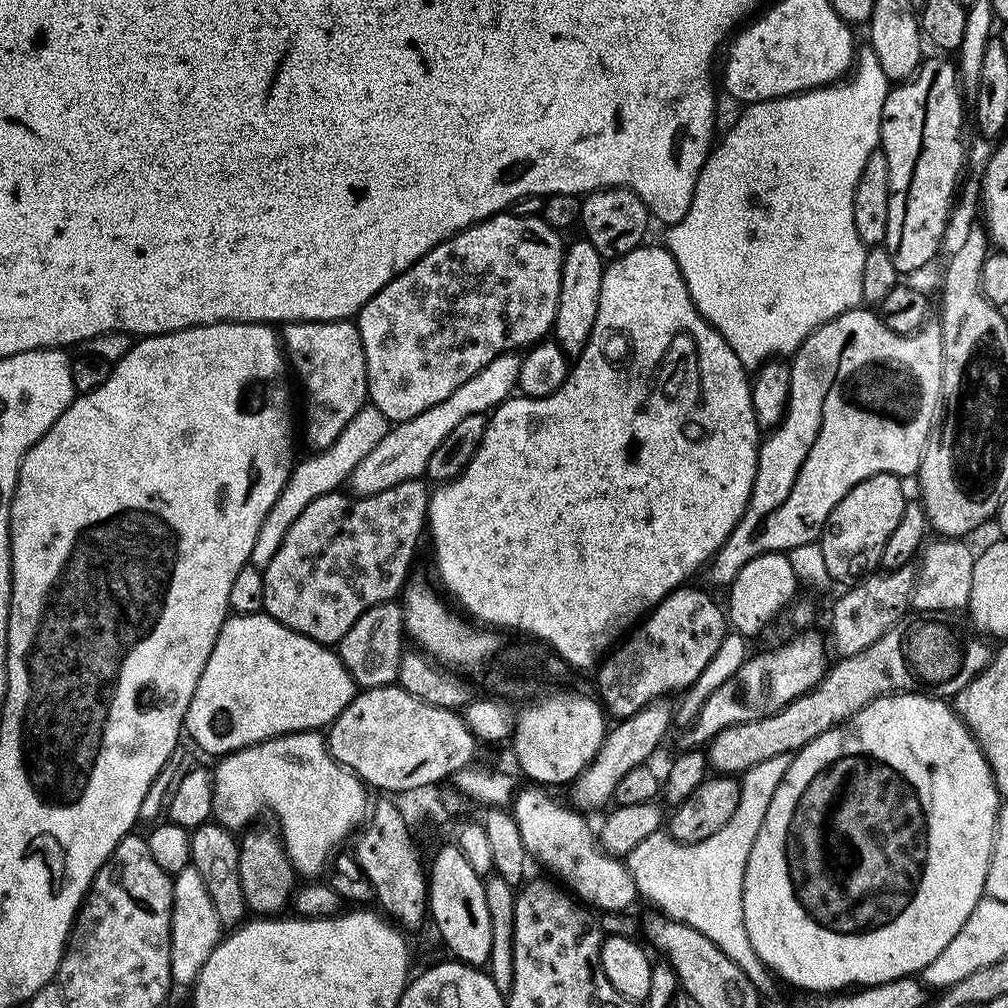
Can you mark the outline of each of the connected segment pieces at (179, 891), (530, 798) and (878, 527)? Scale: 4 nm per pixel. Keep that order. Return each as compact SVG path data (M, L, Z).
M186 867L182 871L175 873L172 881L172 978L177 985L195 985L196 979L200 976L202 966L210 958L210 954L215 950L217 944L222 939L222 929L218 910L214 910L214 902L206 888L206 882L202 880L202 874L194 867Z
M536 786L528 787L532 788L516 792L510 811L516 817L529 857L536 859L537 856L577 901L600 912L631 909L632 899L637 899L638 896L636 883L617 857L610 856L601 849L593 829L591 832L583 820L585 817L579 811L568 806L563 808L558 801L551 800L544 793L547 791Z
M889 472L874 474L851 488L842 498L842 502L834 506L818 537L829 581L837 580L844 584L842 586L851 585L863 580L880 564L882 550L904 513L904 484L901 477Z

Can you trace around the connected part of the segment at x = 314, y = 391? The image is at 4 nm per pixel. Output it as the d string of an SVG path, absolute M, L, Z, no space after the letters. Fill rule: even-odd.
M345 318L288 322L283 328L282 351L291 371L293 368L300 375L300 384L308 395L304 400L304 432L313 449L328 448L369 399L366 354L359 327Z

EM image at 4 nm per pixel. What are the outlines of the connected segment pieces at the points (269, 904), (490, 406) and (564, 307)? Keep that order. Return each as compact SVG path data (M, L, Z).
M255 828L245 831L239 839L239 882L245 907L255 915L272 918L281 915L291 903L295 889L296 871L285 853L284 845L275 829Z
M507 352L499 355L478 374L474 374L473 378L458 386L458 390L454 390L450 398L442 398L442 402L422 410L422 414L414 418L393 423L382 442L378 442L378 446L374 446L374 450L370 450L370 454L366 454L366 458L362 458L358 466L354 466L350 477L350 485L352 484L353 488L351 491L357 497L373 496L382 490L390 490L390 486L398 486L407 480L421 479L434 450L441 446L442 440L458 422L472 416L485 415L511 397L517 387L520 369L521 360L517 353Z
M577 238L573 244L569 243L565 247L556 320L552 324L551 335L555 344L569 358L579 358L582 355L594 330L594 318L598 318L598 298L602 294L605 267L604 257L598 254L598 250L594 250L594 246L590 246L588 240Z

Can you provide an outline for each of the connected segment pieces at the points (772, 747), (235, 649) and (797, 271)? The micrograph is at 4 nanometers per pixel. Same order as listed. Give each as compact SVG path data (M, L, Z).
M921 612L903 616L860 653L837 659L815 688L811 688L782 710L778 710L772 716L735 724L719 732L707 745L707 767L716 774L742 774L750 766L766 762L766 758L774 758L774 754L795 754L814 738L826 734L826 730L835 728L836 725L861 712L879 696L914 692L937 698L956 697L994 659L994 648L988 645L991 643L987 639L981 638L967 627L964 629L958 621L952 619L956 618L947 612Z
M232 614L218 634L208 666L204 669L204 679L196 688L188 708L186 732L196 739L198 747L208 752L237 752L240 748L261 744L273 736L283 736L285 732L310 732L331 725L338 714L346 710L357 691L356 681L331 647L282 626L270 615Z
M868 46L861 47L858 55L854 61L854 71L847 78L828 85L827 88L814 88L810 92L798 92L795 96L785 96L778 100L763 100L757 104L747 105L743 109L744 113L737 118L732 124L732 129L724 136L724 141L717 143L715 147L708 153L708 160L704 163L704 169L700 172L700 177L696 183L696 189L694 190L694 198L690 202L690 210L686 210L686 218L682 218L682 222L671 225L667 229L668 241L666 241L666 247L669 252L672 253L672 257L678 262L680 267L680 277L686 282L688 287L688 293L690 298L694 302L694 306L699 310L701 316L708 321L712 327L718 330L718 334L722 334L722 338L726 338L726 342L730 346L730 350L734 350L734 354L738 354L738 362L742 362L742 366L745 370L758 370L763 364L767 364L769 360L773 358L784 358L788 355L795 353L796 349L804 345L804 341L809 339L815 333L816 329L823 328L824 325L829 324L835 316L840 316L844 312L848 312L852 308L861 307L863 301L862 292L862 268L864 262L864 254L866 251L866 245L860 241L860 235L858 230L854 226L854 194L856 193L856 187L860 181L860 175L862 170L866 166L866 162L870 158L872 152L877 151L880 142L880 121L882 120L882 106L886 102L888 97L888 89L890 87L890 81L886 74L882 72L882 67L879 66L879 60Z

